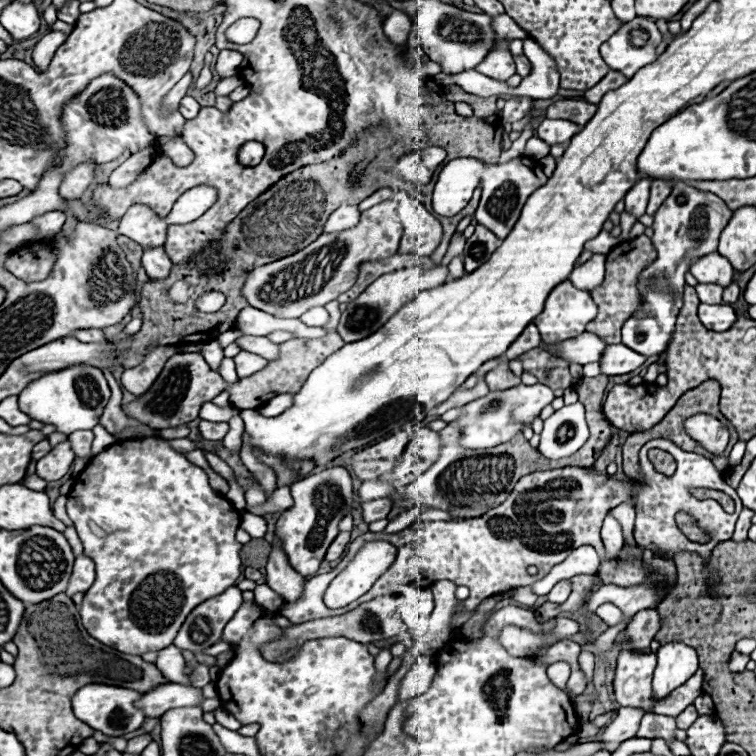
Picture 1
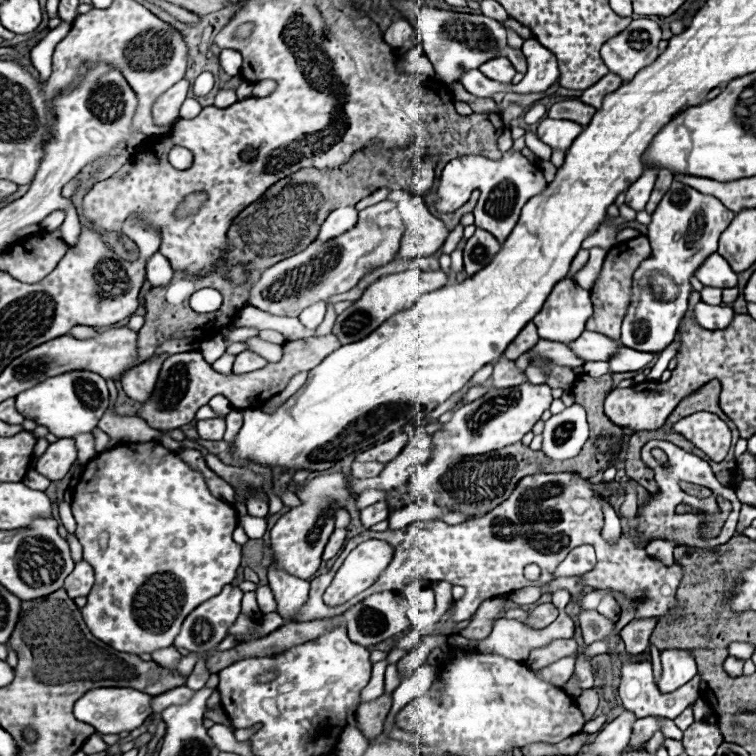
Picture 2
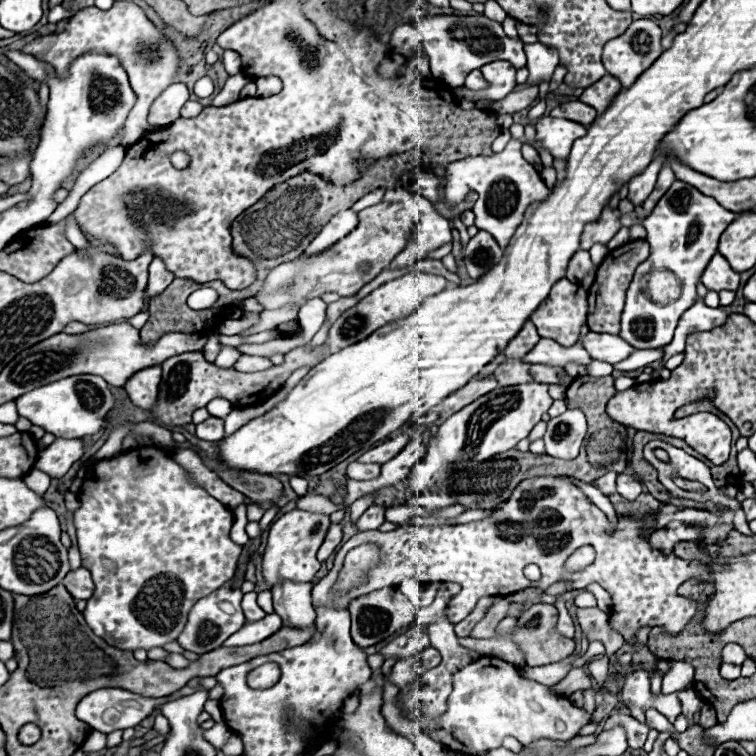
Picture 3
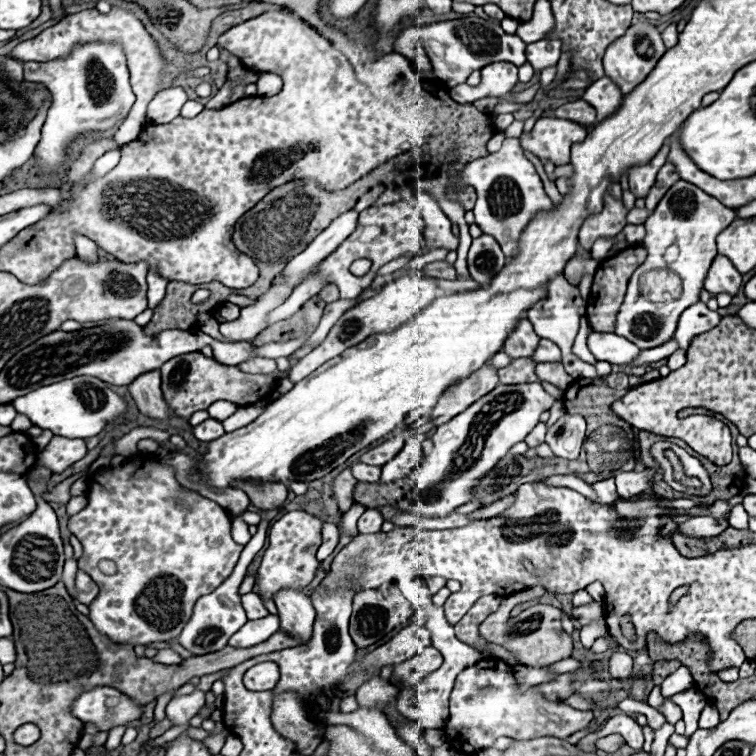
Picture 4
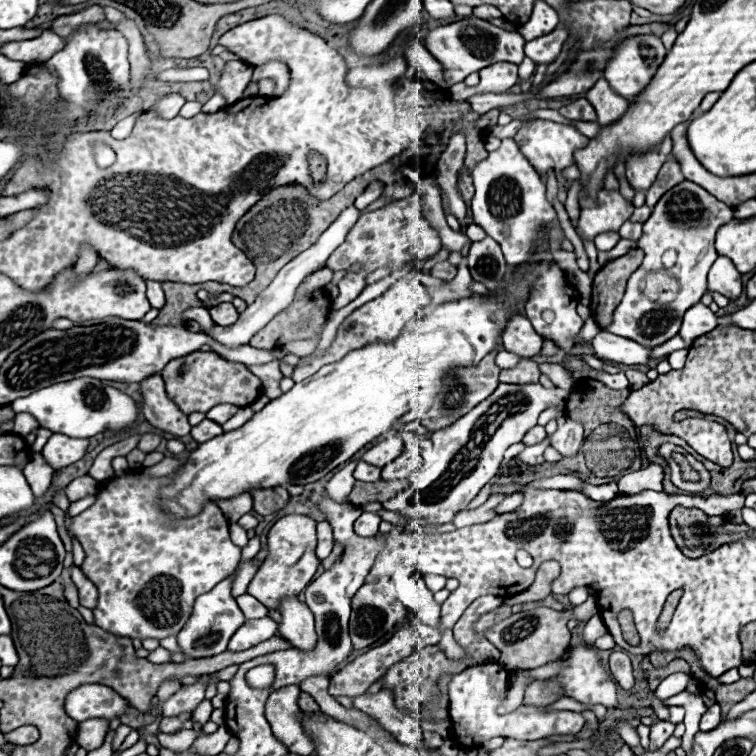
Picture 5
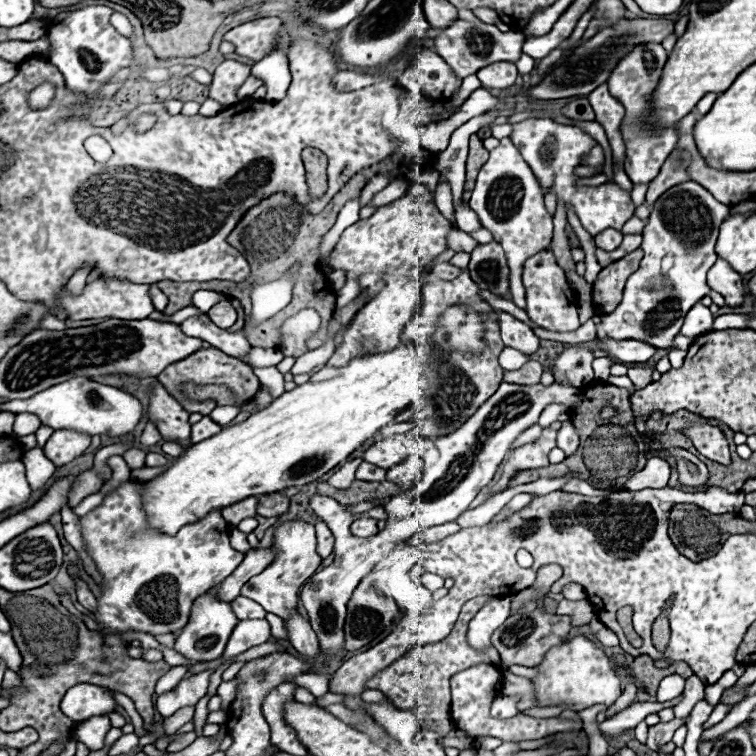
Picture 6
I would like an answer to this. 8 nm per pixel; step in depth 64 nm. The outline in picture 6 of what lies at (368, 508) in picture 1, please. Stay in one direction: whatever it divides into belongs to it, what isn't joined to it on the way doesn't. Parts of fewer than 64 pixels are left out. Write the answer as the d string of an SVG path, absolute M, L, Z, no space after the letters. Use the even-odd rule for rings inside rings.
M362 518L362 520L352 522L350 532L352 532L356 538L370 538L370 536L374 536L374 534L378 532L378 526L376 526L376 520L372 520L372 518Z

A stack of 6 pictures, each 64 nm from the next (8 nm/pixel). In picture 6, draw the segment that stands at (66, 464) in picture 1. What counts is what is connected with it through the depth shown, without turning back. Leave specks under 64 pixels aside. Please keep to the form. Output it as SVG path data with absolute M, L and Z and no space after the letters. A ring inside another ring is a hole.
M56 430L50 440L44 444L44 454L56 464L68 464L74 458L82 456L84 450L90 446L90 434L74 432L74 430Z

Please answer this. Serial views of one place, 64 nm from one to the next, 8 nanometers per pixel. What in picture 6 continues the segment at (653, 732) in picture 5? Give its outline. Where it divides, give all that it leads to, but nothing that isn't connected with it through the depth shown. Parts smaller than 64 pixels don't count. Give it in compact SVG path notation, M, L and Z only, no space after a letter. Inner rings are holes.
M682 718L682 720L672 720L672 722L660 722L656 726L650 726L648 728L648 740L646 740L646 746L650 750L658 751L658 748L662 748L664 744L668 744L674 736L674 732L686 724L688 718Z

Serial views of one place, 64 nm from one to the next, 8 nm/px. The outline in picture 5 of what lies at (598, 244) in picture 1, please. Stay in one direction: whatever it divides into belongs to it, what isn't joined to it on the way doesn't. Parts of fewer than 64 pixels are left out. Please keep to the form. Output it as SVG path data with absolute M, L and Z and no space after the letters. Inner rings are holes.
M602 190L596 198L580 196L578 204L580 230L588 240L594 240L602 232L618 232L634 212L634 206L618 190Z

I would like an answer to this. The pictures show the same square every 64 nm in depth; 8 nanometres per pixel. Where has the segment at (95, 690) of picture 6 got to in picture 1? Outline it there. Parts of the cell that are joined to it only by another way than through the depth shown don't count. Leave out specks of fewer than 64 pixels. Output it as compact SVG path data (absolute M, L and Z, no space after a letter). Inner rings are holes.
M88 684L86 688L80 688L76 692L76 696L72 698L72 706L74 706L76 718L86 722L94 730L104 732L106 736L124 736L128 732L138 730L144 724L146 714L134 706L134 702L140 698L142 698L142 694L136 690L106 686L106 684Z

